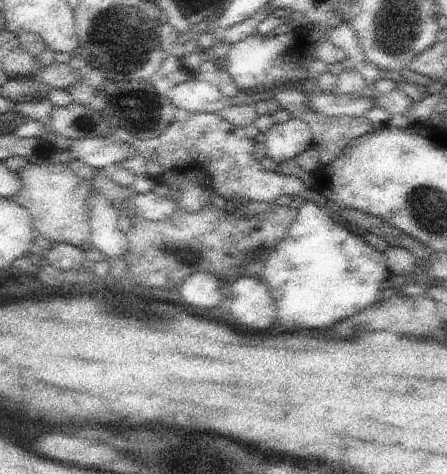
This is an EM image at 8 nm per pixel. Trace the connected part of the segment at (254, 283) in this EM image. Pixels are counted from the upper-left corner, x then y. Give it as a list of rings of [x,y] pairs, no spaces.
[[[241,276],[231,286],[231,298],[227,300],[229,312],[239,326],[261,332],[275,324],[277,306],[265,282],[257,276]]]

